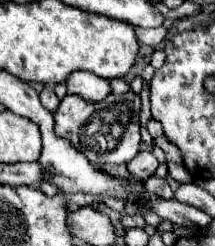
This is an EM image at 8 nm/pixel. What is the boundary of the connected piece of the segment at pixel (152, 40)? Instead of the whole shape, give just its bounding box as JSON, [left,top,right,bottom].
[134,26,168,48]

